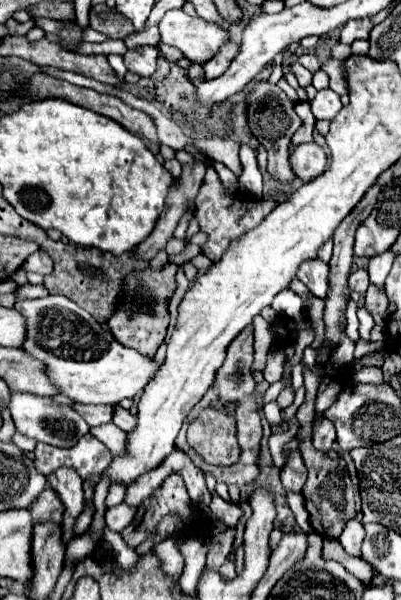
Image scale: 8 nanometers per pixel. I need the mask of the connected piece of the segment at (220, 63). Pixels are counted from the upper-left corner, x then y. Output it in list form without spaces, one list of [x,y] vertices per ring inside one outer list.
[[[228,42],[220,48],[220,52],[208,60],[206,64],[202,64],[202,70],[204,70],[204,80],[212,80],[212,78],[218,78],[224,74],[224,70],[230,66],[230,62],[234,60],[234,56],[238,54],[238,46],[234,42]]]

